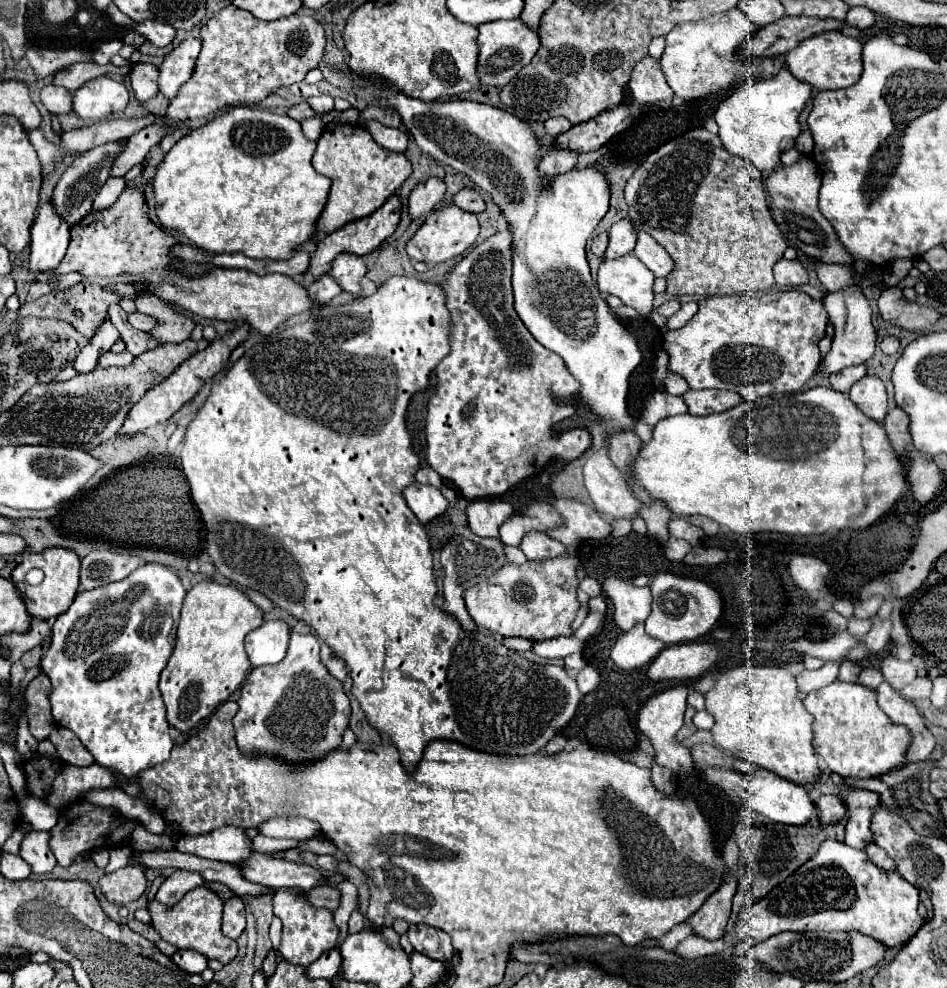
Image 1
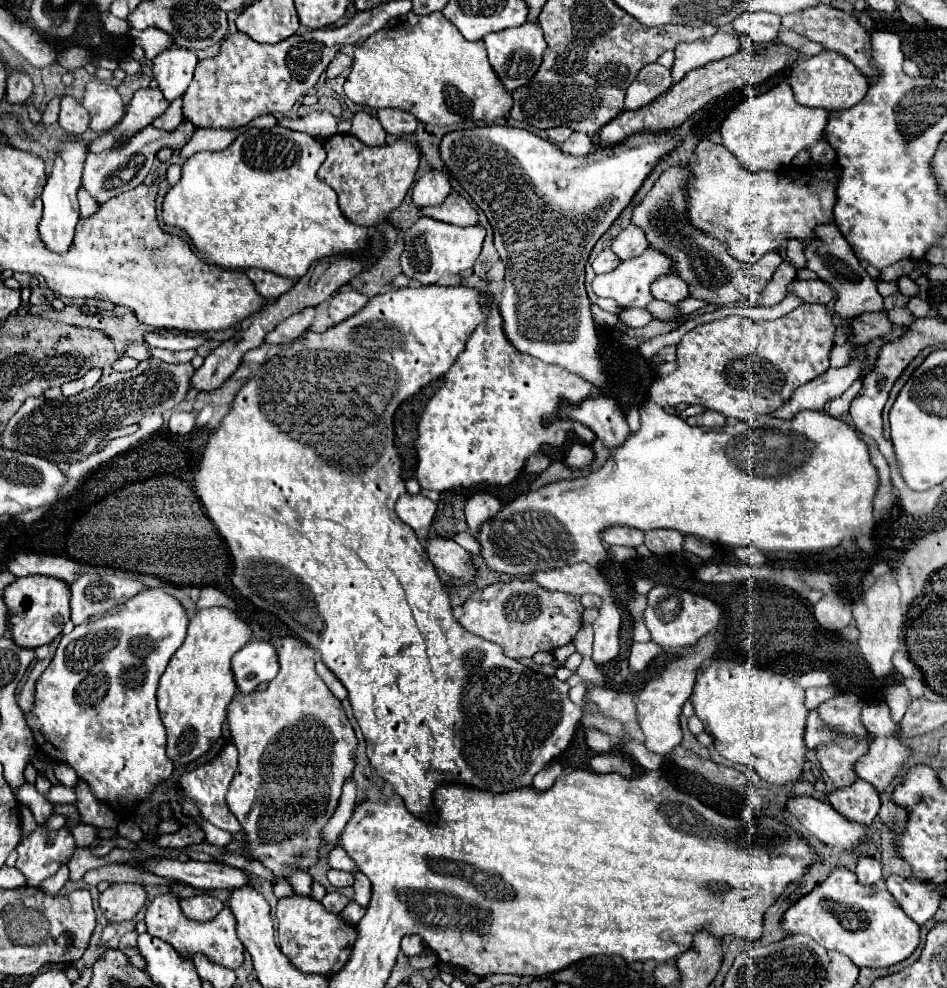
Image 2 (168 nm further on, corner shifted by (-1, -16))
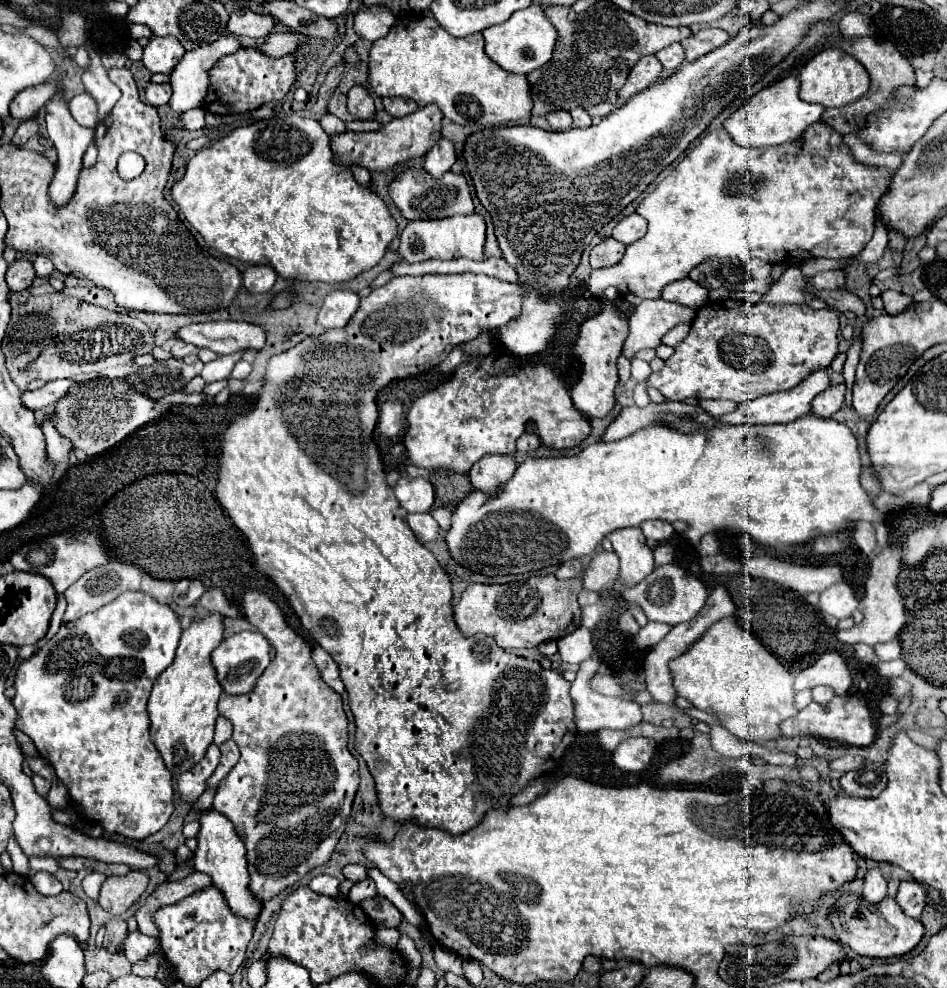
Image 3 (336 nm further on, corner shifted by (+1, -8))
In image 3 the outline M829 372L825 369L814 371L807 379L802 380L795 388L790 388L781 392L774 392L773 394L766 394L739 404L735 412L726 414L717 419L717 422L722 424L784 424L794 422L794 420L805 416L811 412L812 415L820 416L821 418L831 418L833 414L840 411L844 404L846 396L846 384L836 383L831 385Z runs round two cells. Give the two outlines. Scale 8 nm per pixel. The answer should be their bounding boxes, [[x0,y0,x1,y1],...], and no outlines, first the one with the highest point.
[[717,369,831,424],[811,383,846,418]]

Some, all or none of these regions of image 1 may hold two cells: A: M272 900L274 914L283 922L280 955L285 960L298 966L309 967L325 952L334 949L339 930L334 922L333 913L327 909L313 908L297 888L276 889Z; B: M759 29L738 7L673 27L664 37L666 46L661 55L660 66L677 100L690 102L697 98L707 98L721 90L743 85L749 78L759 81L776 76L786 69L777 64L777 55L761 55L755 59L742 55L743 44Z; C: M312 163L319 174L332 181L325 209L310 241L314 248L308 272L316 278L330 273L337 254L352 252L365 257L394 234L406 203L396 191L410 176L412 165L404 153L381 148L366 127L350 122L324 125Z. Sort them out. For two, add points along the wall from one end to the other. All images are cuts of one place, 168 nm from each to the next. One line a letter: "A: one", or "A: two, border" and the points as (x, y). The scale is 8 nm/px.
A: one
B: one
C: two, border (395, 194), (393, 193), (379, 207), (367, 215), (353, 219), (325, 235), (314, 247)

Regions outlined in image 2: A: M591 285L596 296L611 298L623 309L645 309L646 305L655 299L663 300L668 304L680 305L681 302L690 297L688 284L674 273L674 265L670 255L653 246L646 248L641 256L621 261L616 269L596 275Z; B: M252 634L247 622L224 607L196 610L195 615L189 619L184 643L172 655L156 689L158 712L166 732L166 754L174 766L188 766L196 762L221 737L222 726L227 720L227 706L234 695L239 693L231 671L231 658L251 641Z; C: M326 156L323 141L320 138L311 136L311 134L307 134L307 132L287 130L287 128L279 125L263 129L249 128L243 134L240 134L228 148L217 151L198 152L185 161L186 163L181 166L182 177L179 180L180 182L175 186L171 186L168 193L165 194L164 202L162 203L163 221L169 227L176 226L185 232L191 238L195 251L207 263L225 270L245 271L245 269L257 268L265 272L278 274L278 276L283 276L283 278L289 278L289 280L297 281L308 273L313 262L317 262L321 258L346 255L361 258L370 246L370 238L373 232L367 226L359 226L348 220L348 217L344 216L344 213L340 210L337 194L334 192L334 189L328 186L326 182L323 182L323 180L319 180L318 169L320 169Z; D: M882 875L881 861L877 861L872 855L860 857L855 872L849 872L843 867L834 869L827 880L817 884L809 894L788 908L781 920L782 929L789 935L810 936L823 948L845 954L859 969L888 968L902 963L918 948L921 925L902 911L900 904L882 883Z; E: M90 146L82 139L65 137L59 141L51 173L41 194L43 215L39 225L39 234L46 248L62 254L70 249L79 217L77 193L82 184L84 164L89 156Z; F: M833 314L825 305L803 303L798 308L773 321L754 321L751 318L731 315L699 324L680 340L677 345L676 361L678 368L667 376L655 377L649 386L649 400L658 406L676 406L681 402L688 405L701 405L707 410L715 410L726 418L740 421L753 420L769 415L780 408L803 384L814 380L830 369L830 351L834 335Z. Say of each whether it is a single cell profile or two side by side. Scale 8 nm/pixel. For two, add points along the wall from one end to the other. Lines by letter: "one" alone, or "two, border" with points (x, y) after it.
A: two, border (673, 272), (657, 278), (650, 285), (651, 293), (655, 298)
B: one
C: one
D: two, border (855, 872), (857, 881), (863, 886), (873, 886), (876, 883), (882, 883)
E: one
F: one

